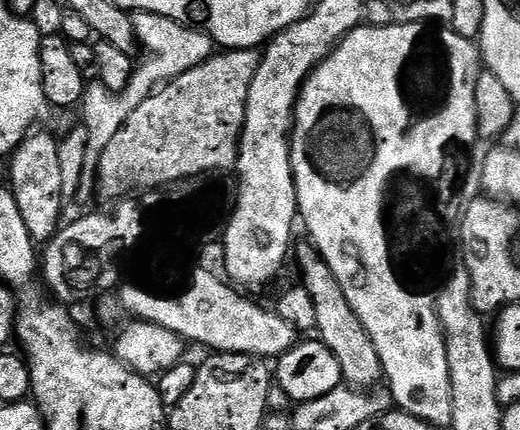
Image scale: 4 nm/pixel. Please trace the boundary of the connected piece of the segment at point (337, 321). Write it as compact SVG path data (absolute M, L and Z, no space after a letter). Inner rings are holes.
M311 244L299 246L297 245L294 250L294 262L296 258L301 272L304 273L302 285L306 288L306 292L310 292L310 300L314 300L314 309L318 316L315 333L319 341L323 342L326 348L330 348L330 352L334 352L334 360L338 360L341 379L347 385L353 388L375 387L372 385L383 379L384 369L366 328L362 328L362 320L358 320L354 308L350 308L346 292L342 292L342 284L338 284L326 260L317 254L316 247Z

